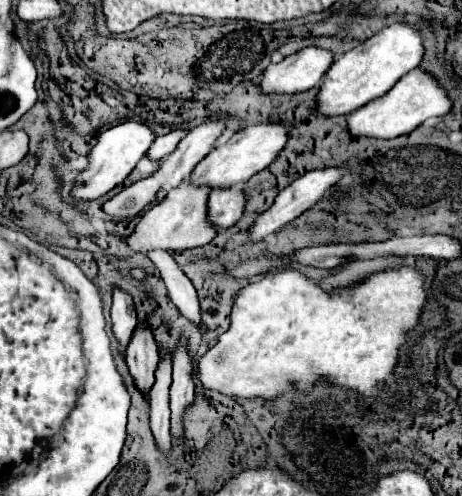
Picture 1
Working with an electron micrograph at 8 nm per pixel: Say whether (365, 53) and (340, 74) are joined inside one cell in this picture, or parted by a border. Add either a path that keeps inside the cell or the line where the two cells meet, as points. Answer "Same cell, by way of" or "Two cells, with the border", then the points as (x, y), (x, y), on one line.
Same cell, by way of (353, 60)

